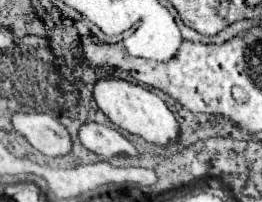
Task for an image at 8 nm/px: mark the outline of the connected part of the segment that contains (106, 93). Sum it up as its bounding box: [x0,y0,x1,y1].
[94,78,180,146]

